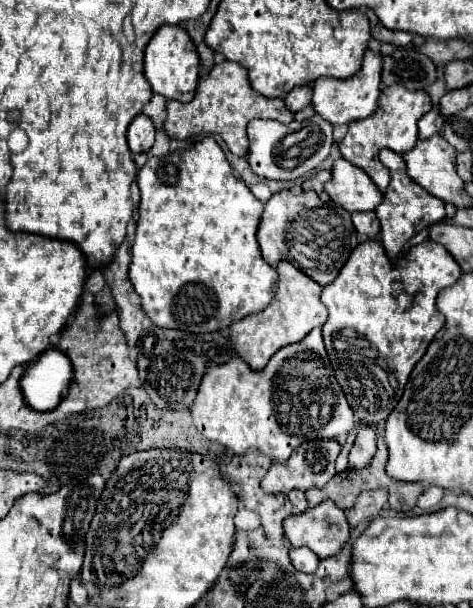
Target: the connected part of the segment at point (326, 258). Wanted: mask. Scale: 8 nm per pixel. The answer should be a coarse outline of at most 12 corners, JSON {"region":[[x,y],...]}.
{"region":[[282,190],[258,224],[262,258],[320,286],[358,234],[316,192]]}

